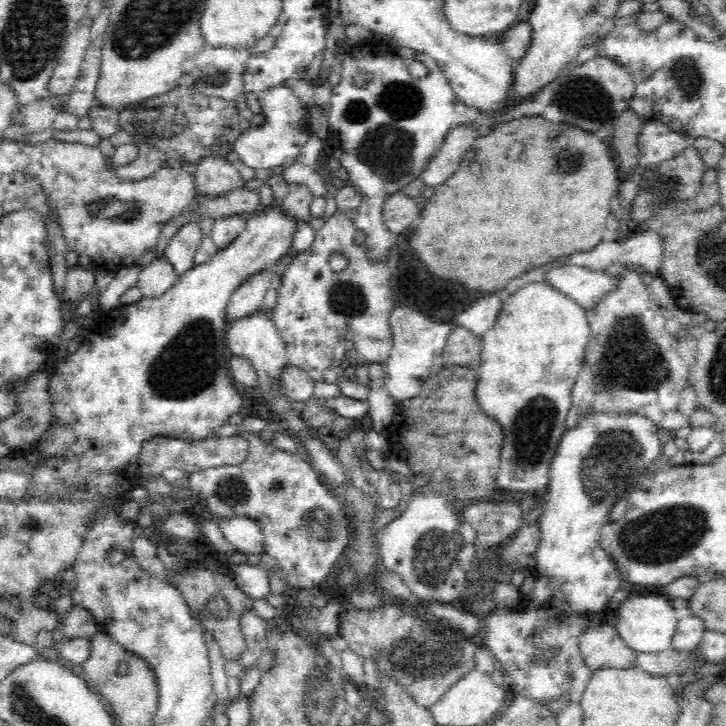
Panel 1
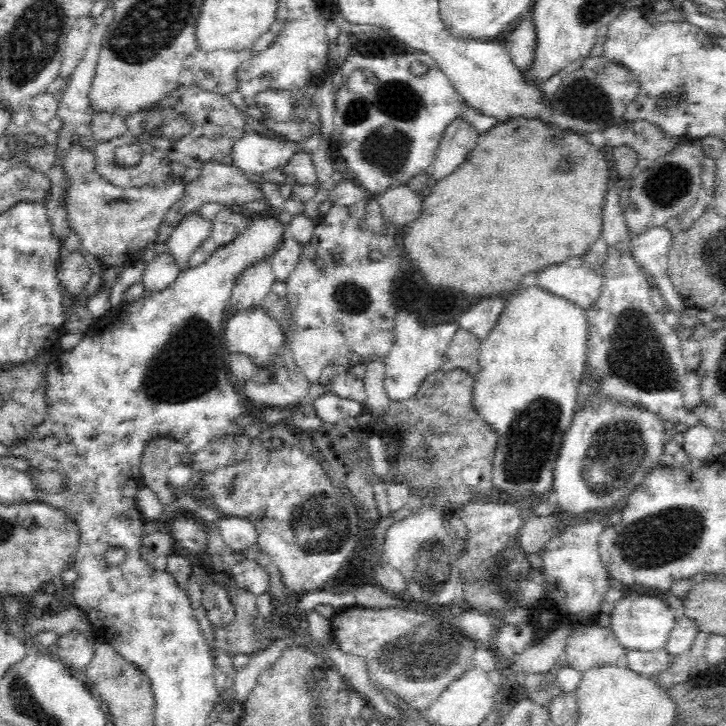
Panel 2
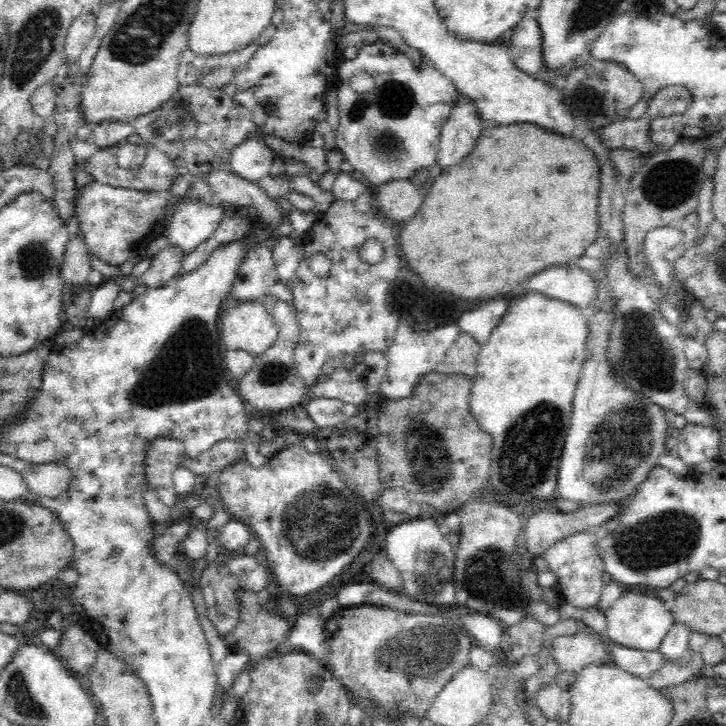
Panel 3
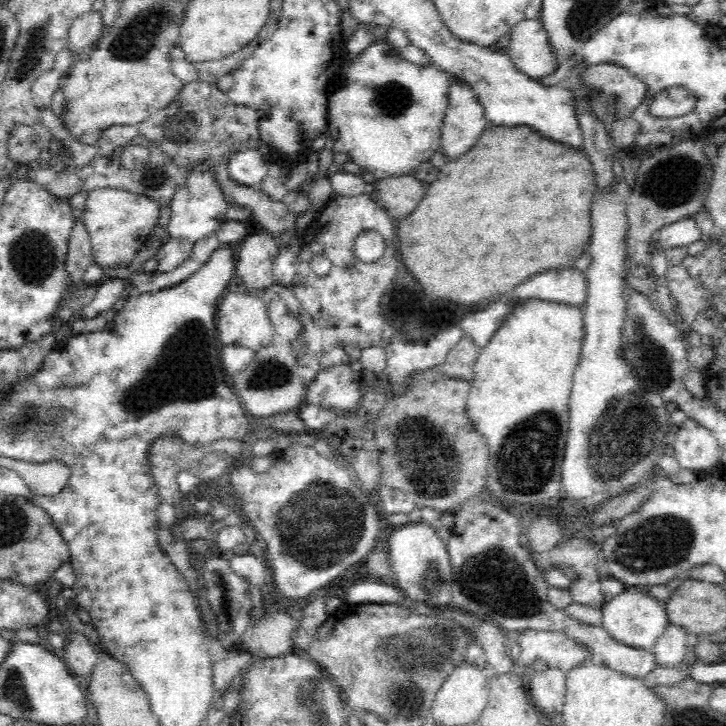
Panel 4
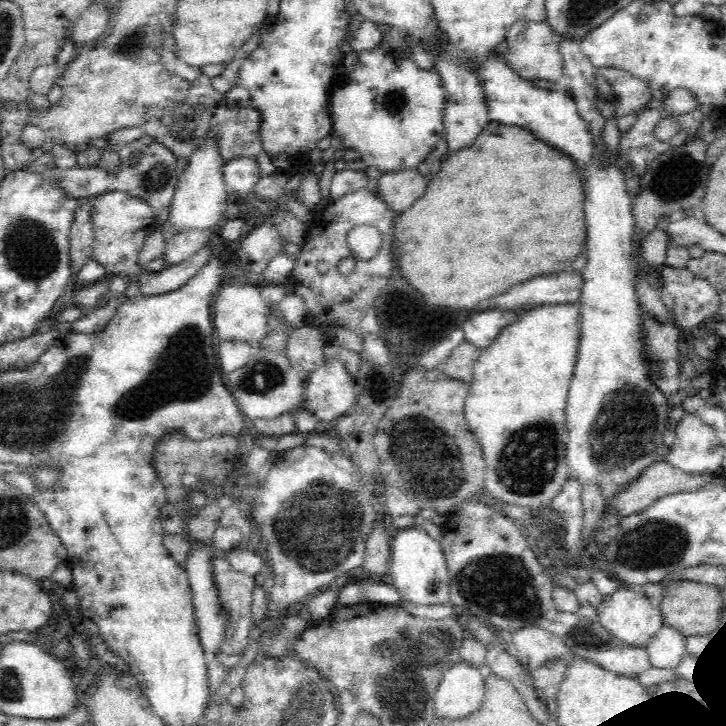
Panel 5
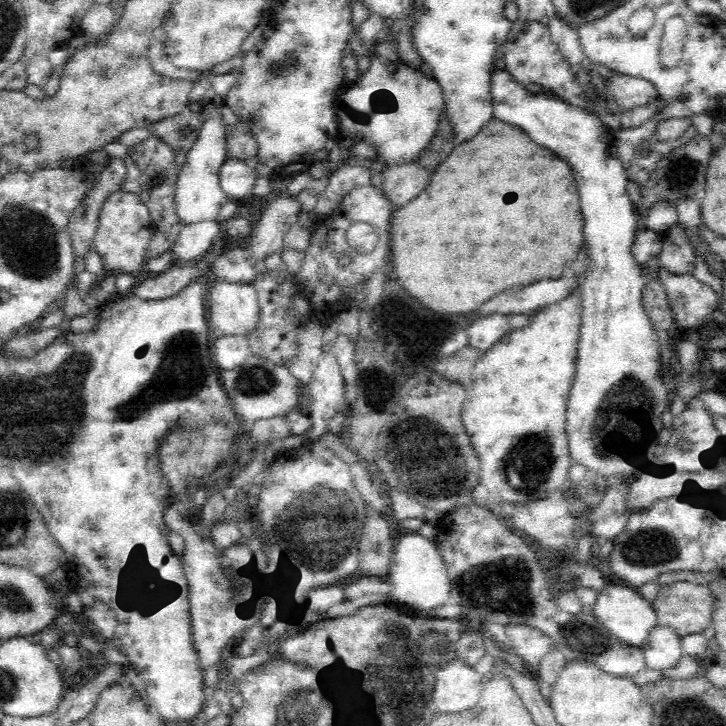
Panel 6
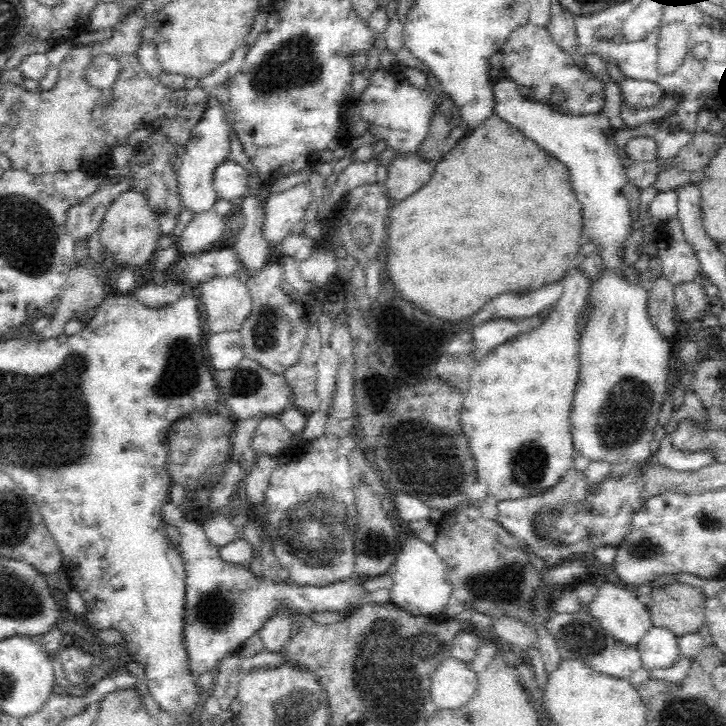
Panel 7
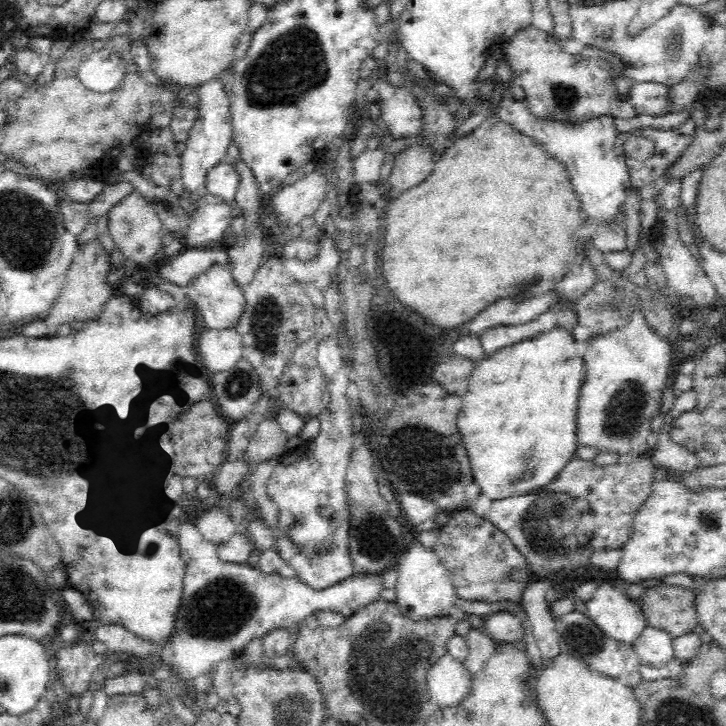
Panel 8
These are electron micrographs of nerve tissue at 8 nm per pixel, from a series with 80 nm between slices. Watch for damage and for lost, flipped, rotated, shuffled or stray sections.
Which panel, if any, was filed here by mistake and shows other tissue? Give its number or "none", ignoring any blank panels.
none

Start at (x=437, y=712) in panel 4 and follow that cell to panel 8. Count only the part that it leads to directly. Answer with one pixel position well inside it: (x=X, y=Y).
(x=448, y=681)

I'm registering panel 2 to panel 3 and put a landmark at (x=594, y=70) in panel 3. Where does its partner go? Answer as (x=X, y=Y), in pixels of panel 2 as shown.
(x=594, y=70)

